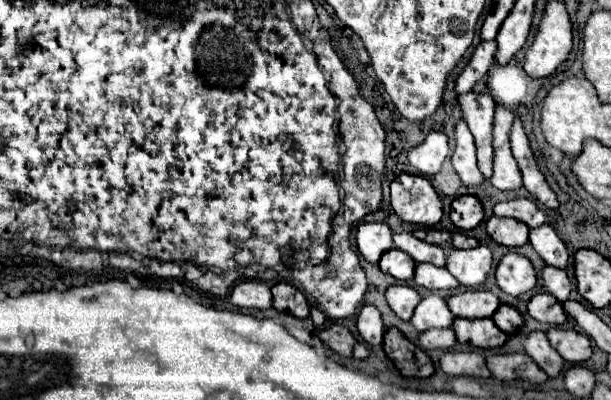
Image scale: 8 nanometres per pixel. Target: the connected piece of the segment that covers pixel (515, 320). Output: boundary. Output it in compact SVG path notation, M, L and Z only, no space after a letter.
M502 304L502 308L498 308L498 312L494 314L492 320L494 320L494 322L498 324L498 328L502 328L502 332L506 332L508 336L516 334L516 330L524 324L522 314L520 314L516 308L508 306L508 304Z

